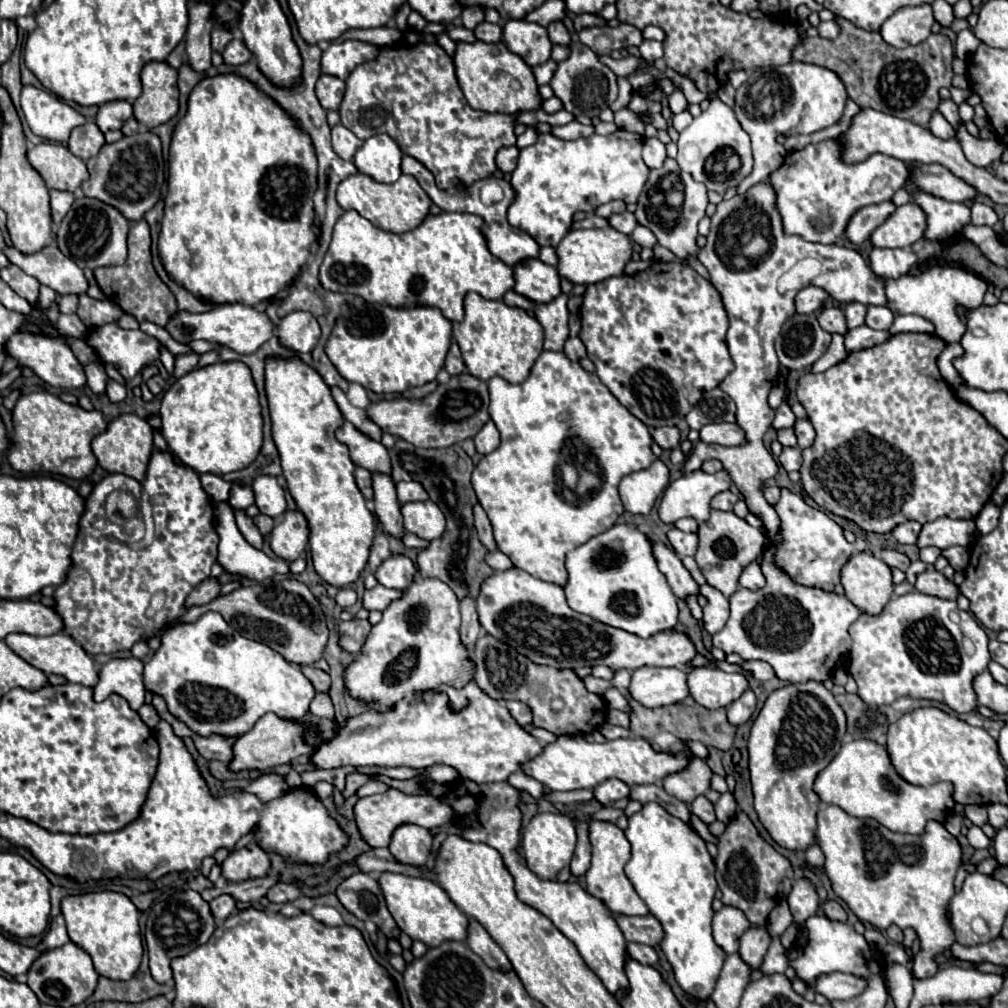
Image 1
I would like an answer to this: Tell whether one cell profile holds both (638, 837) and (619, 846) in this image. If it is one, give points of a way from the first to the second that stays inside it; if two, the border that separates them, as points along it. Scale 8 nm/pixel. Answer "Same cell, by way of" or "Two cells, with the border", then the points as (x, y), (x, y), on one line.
Two cells, with the border (625, 831), (626, 838), (631, 846), (631, 856), (626, 866), (624, 866), (624, 872), (640, 897)

